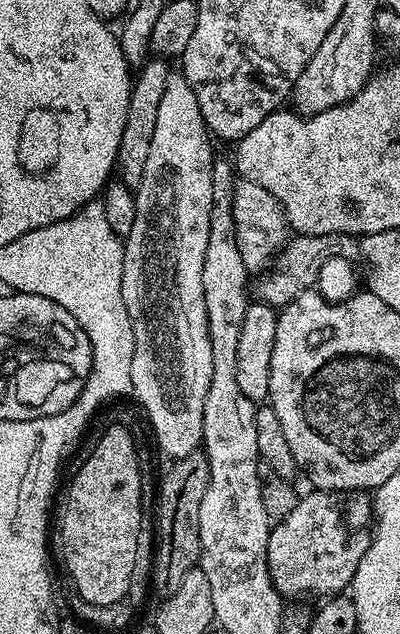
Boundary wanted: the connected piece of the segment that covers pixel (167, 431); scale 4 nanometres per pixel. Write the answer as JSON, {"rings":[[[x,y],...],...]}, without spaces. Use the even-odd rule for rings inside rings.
{"rings":[[[169,73],[166,80],[166,92],[162,92],[162,100],[158,104],[158,117],[154,128],[154,141],[150,144],[150,153],[146,160],[146,168],[142,172],[142,180],[139,186],[135,187],[136,211],[134,212],[134,228],[130,228],[130,236],[123,239],[124,243],[124,267],[122,268],[122,300],[126,304],[126,312],[130,316],[130,324],[134,328],[134,360],[130,368],[130,380],[132,381],[132,394],[134,398],[140,401],[142,409],[148,413],[148,422],[152,425],[152,430],[156,433],[156,442],[160,445],[160,450],[164,454],[169,454],[169,459],[175,460],[185,458],[191,454],[197,453],[201,449],[204,440],[204,401],[206,400],[206,392],[210,392],[210,376],[214,368],[214,360],[210,356],[210,332],[208,331],[208,321],[206,320],[206,296],[202,292],[202,264],[206,260],[206,244],[210,240],[210,212],[212,211],[212,202],[214,200],[214,188],[212,187],[212,164],[214,155],[212,155],[213,139],[208,133],[208,125],[202,120],[202,108],[198,108],[198,98],[194,96],[194,88],[190,88],[190,84],[184,79],[183,73]]]}

